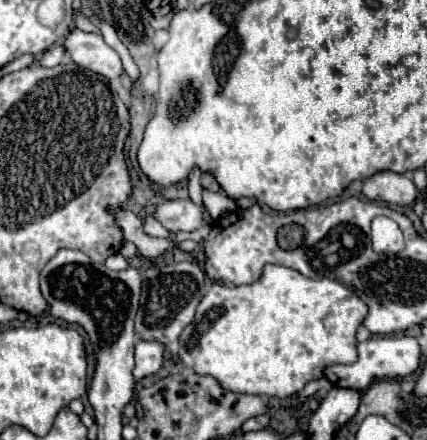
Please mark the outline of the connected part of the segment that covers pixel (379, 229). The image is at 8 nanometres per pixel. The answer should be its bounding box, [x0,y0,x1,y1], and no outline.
[372,216,404,254]

